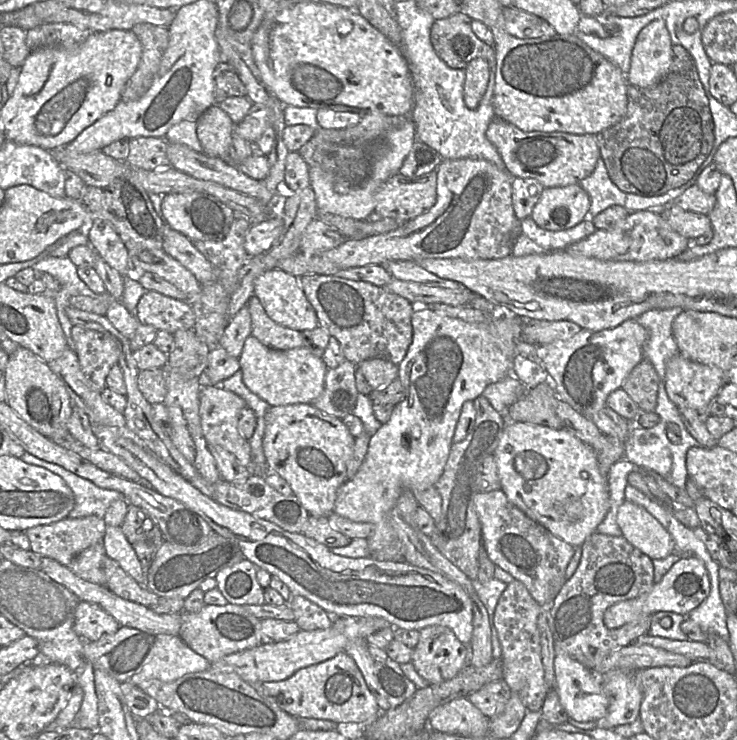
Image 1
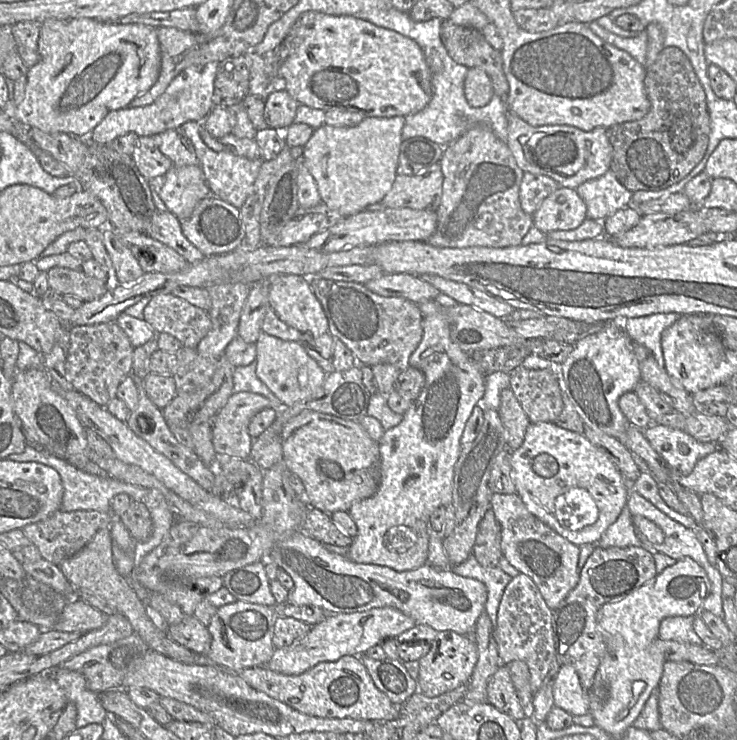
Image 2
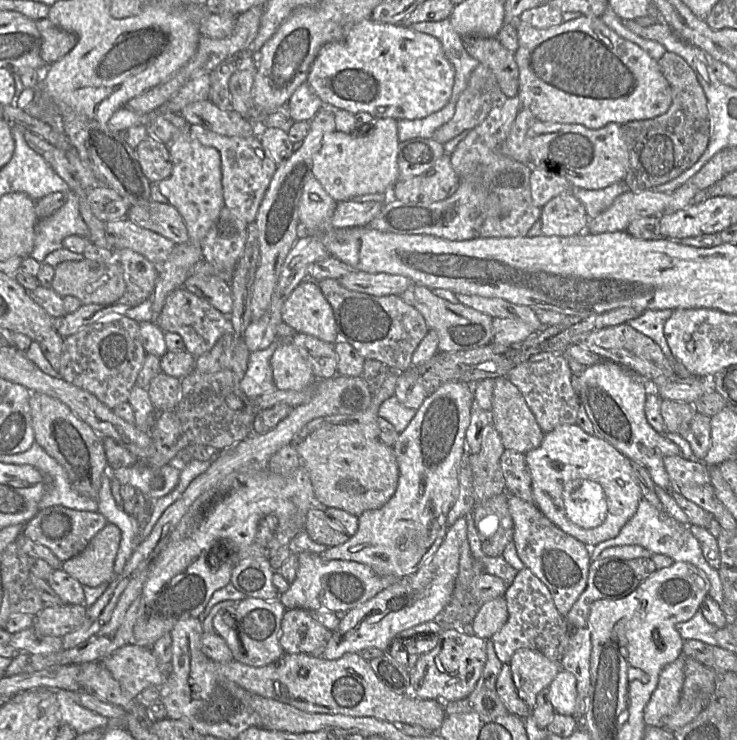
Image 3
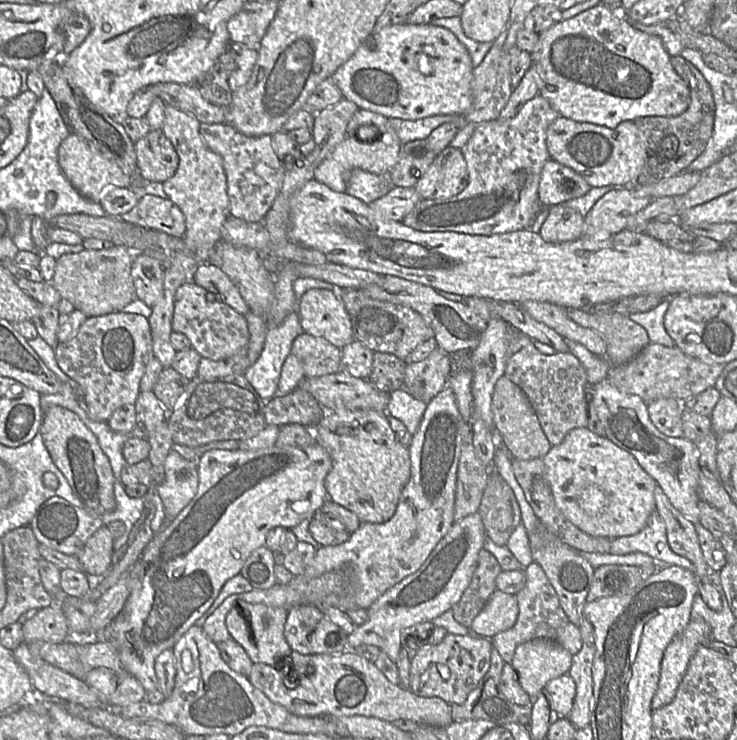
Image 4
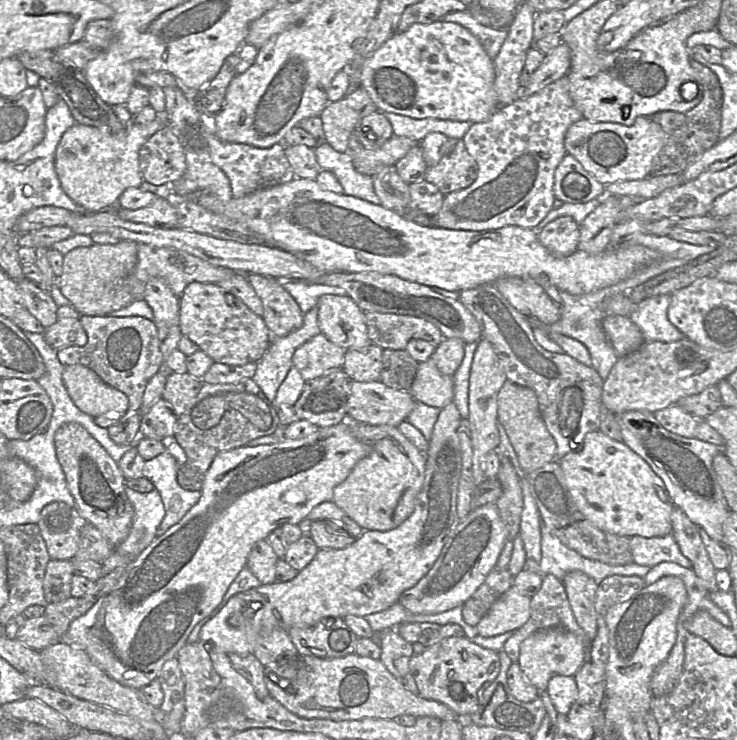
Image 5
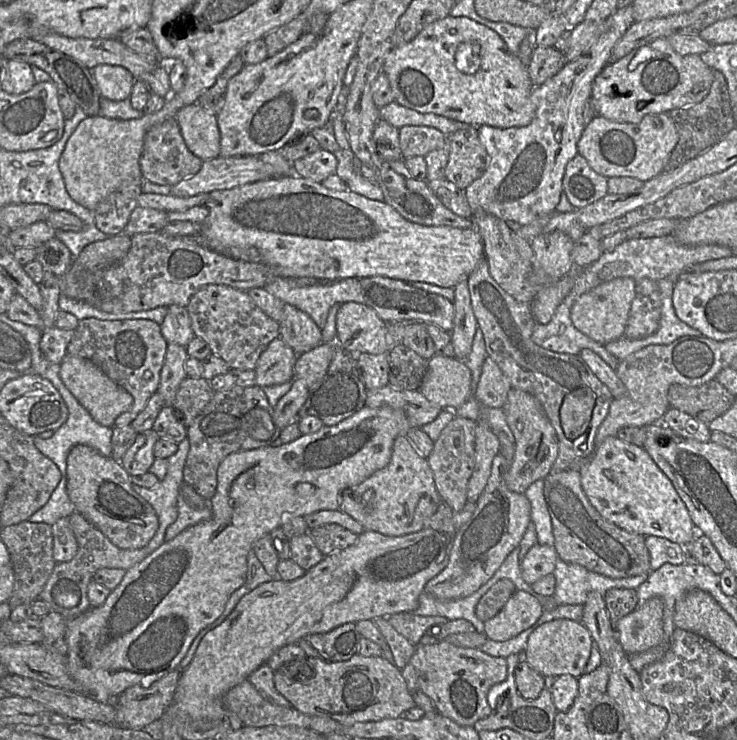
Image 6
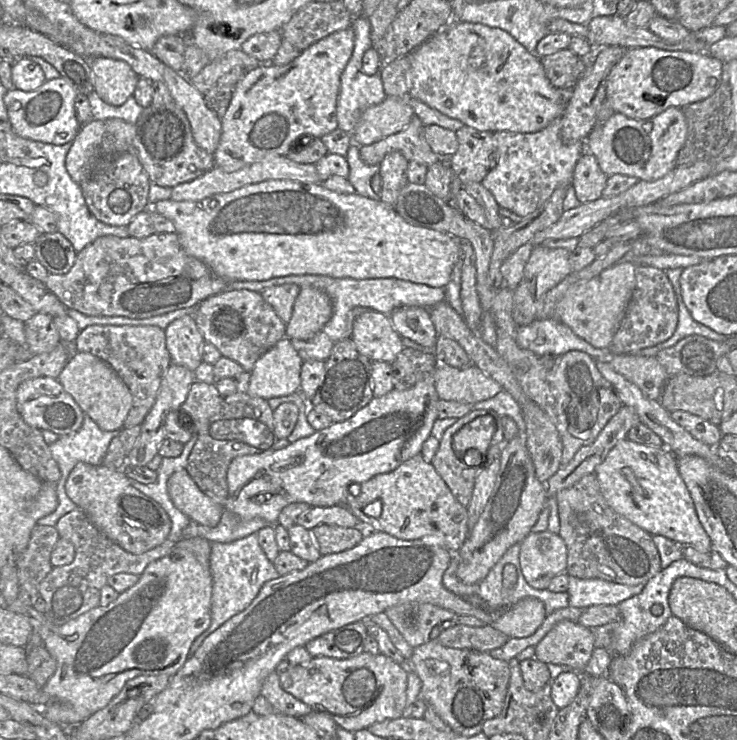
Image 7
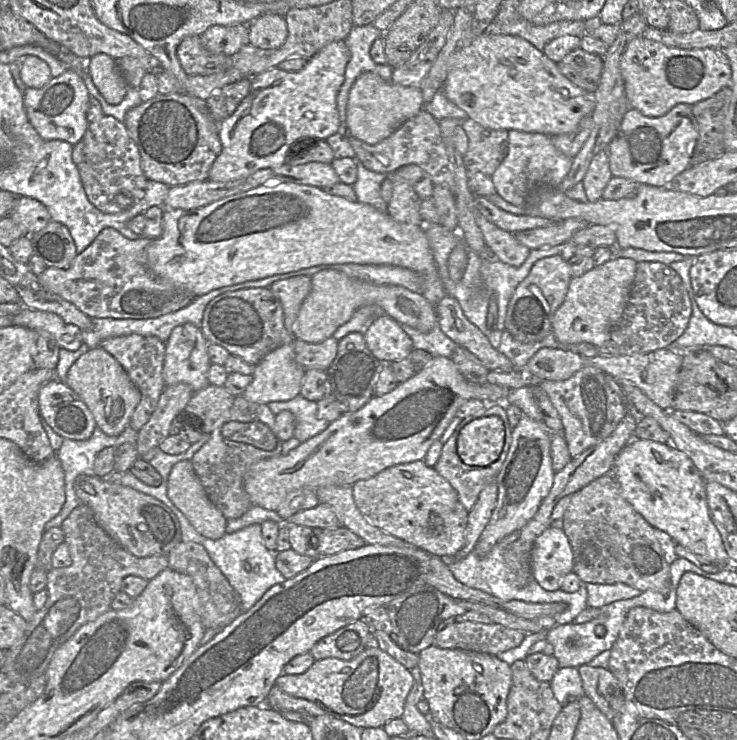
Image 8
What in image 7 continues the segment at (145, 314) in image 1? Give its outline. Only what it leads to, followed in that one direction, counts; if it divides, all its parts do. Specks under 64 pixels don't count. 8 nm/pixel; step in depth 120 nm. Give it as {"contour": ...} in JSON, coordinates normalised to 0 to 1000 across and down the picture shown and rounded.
{"contour":[[[335,391],[303,392],[280,403],[267,412],[262,428],[277,459],[290,466],[301,481],[322,489],[336,503],[361,474],[388,455],[388,438],[379,430],[369,414],[357,404],[353,395]]]}

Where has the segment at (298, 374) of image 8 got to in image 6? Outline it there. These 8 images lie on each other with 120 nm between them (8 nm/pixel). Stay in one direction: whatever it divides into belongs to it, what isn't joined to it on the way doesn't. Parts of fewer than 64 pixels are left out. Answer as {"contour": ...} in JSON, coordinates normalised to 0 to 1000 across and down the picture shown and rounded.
{"contour":[[[380,455],[368,461],[354,477],[347,496],[347,520],[354,524],[384,519],[400,511],[400,474]]]}

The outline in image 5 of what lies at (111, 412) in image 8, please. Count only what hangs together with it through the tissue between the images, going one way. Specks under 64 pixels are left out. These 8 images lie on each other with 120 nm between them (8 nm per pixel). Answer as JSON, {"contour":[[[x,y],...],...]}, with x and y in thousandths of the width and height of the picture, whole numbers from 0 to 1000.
{"contour":[[[87,495],[84,512],[99,545],[125,564],[151,555],[174,554],[172,534],[144,519],[132,504],[117,495]]]}

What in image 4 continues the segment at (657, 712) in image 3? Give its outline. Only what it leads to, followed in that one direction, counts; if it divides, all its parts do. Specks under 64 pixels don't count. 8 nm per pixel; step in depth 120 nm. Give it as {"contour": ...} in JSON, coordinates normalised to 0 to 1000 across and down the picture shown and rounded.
{"contour":[[[936,838],[904,876],[891,932],[883,950],[885,962],[910,950],[928,916],[938,889],[951,872],[965,866],[965,851],[954,838]]]}

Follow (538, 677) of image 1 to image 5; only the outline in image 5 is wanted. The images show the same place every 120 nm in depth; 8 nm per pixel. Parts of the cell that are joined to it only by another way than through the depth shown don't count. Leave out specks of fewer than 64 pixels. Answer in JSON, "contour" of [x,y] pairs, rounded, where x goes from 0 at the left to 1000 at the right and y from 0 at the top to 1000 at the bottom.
{"contour":[[[749,776],[737,777],[733,797],[719,809],[716,839],[701,850],[682,873],[682,878],[696,896],[700,896],[704,891],[706,870],[725,854],[737,850],[765,850],[784,859],[792,868],[794,876],[802,870],[802,865],[799,865],[794,853],[782,841],[763,785]]]}

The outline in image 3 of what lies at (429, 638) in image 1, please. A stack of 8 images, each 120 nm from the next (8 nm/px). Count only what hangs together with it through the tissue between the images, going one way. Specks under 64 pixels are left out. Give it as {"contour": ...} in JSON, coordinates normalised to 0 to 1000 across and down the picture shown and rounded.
{"contour":[[[601,849],[594,857],[590,874],[581,882],[567,886],[562,901],[555,905],[556,936],[574,946],[598,949],[620,947],[634,942],[645,930],[659,895],[659,865],[628,857],[624,850]]]}

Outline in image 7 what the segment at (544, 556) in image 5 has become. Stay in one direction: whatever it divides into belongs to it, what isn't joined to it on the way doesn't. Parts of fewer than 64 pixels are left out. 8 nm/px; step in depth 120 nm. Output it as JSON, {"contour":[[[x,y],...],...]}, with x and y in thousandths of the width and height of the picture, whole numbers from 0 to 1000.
{"contour":[[[771,780],[772,819],[795,823],[803,818],[839,818],[867,803],[875,791],[849,791],[815,782]]]}

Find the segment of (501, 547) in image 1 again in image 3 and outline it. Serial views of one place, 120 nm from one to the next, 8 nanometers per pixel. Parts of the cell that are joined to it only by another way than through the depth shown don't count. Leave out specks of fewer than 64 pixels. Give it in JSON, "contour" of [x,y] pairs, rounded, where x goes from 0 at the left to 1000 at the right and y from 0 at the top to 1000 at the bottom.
{"contour":[[[689,666],[689,686],[697,707],[695,731],[704,754],[744,793],[756,824],[765,834],[796,792],[805,757],[801,741],[756,712],[725,680]]]}

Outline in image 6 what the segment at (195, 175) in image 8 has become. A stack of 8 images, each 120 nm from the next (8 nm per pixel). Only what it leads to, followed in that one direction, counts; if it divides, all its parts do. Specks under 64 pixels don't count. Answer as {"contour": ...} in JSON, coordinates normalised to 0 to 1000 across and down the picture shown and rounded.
{"contour":[[[237,158],[208,170],[198,180],[190,212],[190,228],[195,245],[236,251],[244,245],[267,235],[274,223],[275,216],[255,201]]]}

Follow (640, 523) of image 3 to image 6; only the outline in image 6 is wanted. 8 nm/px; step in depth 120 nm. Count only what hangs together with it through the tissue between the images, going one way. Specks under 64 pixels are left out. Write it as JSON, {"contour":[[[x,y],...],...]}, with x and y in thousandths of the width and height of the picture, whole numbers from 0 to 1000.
{"contour":[[[878,723],[874,727],[881,745],[883,772],[893,769],[902,761],[923,764],[936,758],[928,738],[886,723]]]}

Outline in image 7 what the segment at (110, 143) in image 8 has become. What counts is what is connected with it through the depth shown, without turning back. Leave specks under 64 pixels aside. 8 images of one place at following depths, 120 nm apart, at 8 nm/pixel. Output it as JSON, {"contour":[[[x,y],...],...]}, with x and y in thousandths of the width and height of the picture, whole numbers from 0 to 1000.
{"contour":[[[182,204],[168,205],[132,222],[123,239],[109,249],[115,274],[132,297],[149,305],[171,305],[191,285],[205,280],[201,261],[204,243]]]}

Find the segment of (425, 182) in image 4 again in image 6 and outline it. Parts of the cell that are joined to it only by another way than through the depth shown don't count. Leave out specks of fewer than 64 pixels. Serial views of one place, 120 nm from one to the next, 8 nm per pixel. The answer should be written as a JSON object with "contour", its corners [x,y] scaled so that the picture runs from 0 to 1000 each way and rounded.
{"contour":[[[638,170],[608,184],[611,204],[604,242],[626,257],[651,241],[664,224],[664,209],[650,188],[647,173]]]}

